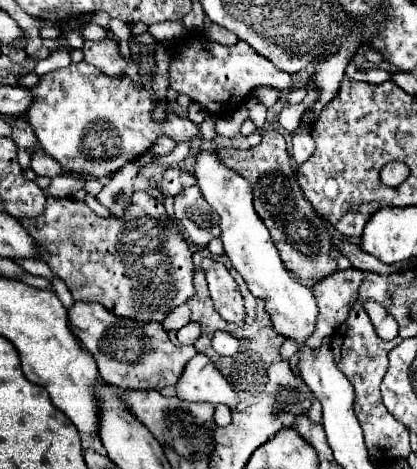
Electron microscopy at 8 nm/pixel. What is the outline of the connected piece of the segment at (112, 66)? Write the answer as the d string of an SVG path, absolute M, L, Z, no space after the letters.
M104 39L104 41L86 41L82 47L84 53L84 61L94 65L98 71L110 75L110 77L120 77L124 75L124 67L128 63L134 63L134 59L122 59L118 55L118 45L112 39Z

